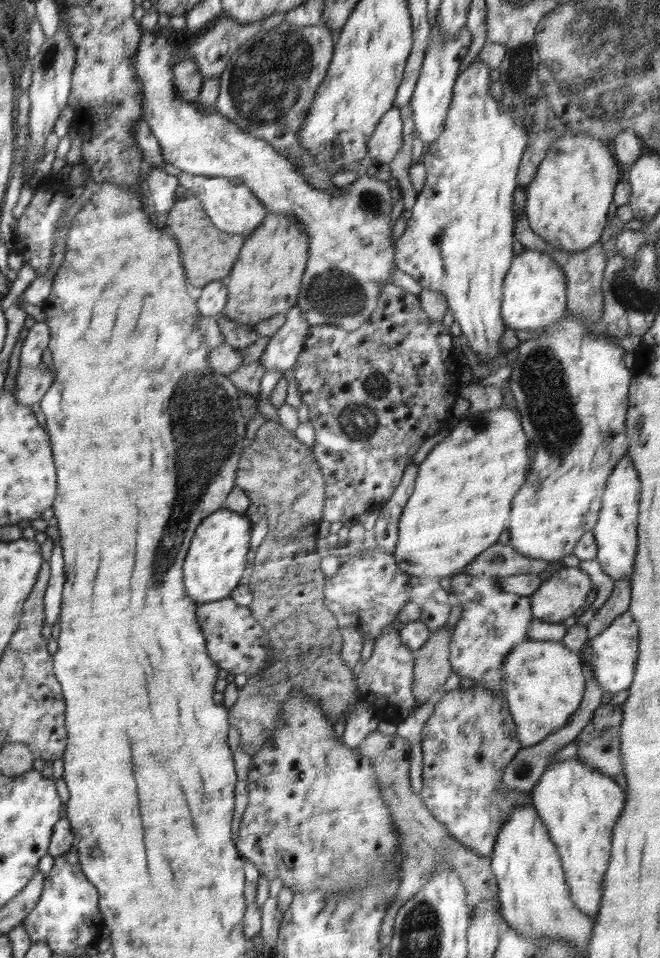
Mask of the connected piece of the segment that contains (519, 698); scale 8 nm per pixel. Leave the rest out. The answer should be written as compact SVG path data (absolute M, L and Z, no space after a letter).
M528 638L512 648L503 662L500 672L504 676L505 699L517 726L519 744L524 747L539 744L562 728L580 707L586 678L580 655L570 651L560 641Z

